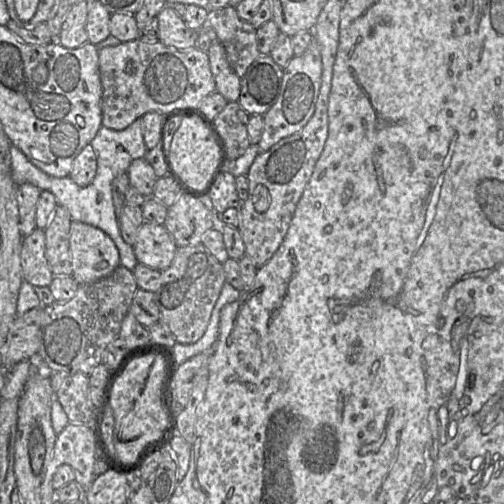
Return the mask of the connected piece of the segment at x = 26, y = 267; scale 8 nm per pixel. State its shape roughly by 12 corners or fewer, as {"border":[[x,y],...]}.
{"border":[[45,233],[22,240],[23,280],[49,287],[54,274],[45,256]]}

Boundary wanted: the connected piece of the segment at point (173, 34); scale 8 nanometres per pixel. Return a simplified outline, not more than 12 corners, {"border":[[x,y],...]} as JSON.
{"border":[[170,5],[159,12],[159,42],[195,47],[190,29]]}

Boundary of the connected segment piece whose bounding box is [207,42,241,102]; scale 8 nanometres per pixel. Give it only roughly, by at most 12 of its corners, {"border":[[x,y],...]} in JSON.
{"border":[[215,42],[207,54],[216,92],[238,102],[241,77],[225,48]]}

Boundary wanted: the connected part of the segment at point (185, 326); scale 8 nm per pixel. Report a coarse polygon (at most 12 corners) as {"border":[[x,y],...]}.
{"border":[[203,244],[178,247],[154,292],[178,343],[206,332],[225,282]]}

